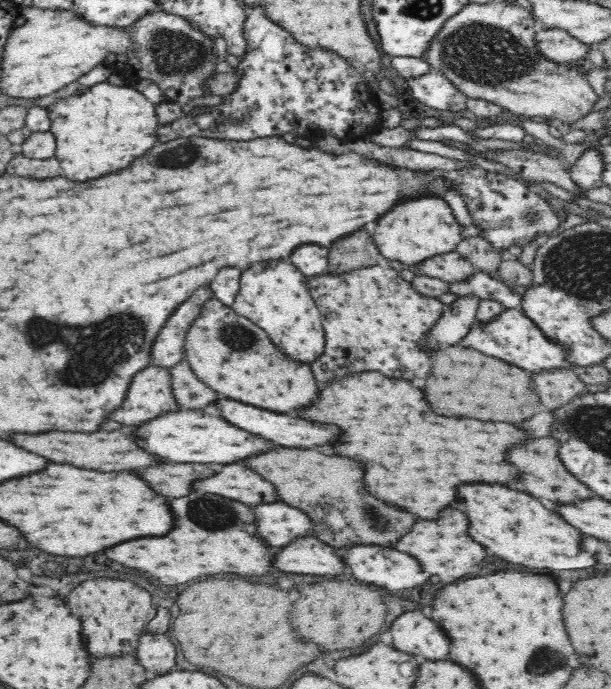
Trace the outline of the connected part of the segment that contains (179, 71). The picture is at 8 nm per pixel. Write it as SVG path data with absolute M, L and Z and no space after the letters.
M160 10L142 16L137 24L127 28L135 40L136 51L130 55L140 61L139 77L152 80L160 88L167 101L174 102L178 106L186 106L196 98L213 95L209 82L214 78L214 74L217 74L216 66L220 64L220 56L214 50L213 38L192 25L188 18Z

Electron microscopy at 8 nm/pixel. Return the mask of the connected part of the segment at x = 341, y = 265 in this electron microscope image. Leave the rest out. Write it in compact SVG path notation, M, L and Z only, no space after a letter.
M364 230L360 236L348 236L348 240L340 240L340 244L332 244L330 248L330 274L344 274L356 268L366 268L376 264L378 248L372 236Z

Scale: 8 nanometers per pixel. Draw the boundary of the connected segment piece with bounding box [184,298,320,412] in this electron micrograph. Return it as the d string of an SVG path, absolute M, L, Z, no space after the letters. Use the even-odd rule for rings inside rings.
M212 299L204 303L202 314L194 320L184 342L184 356L202 382L226 396L232 396L232 400L268 408L272 412L302 410L320 398L320 388L308 362L294 362L272 342L264 328L239 315L231 306Z

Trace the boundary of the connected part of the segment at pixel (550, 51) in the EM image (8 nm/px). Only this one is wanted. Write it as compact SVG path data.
M538 28L536 34L539 50L559 64L575 63L577 60L588 59L593 45L581 42L568 30L562 28Z

